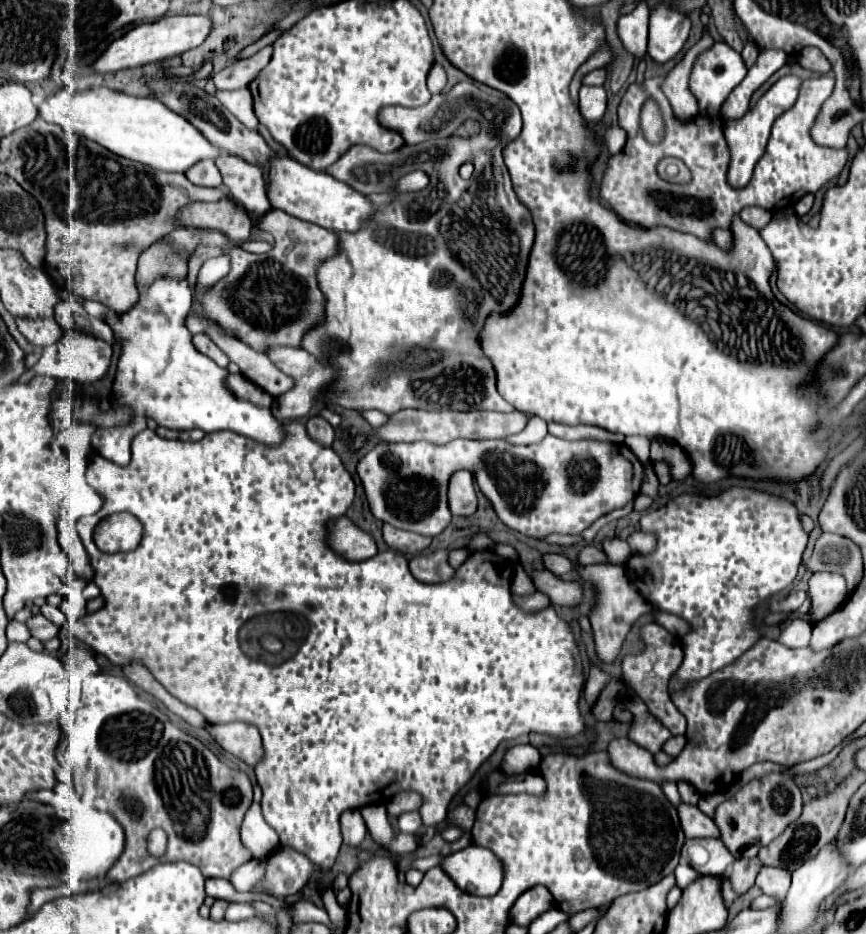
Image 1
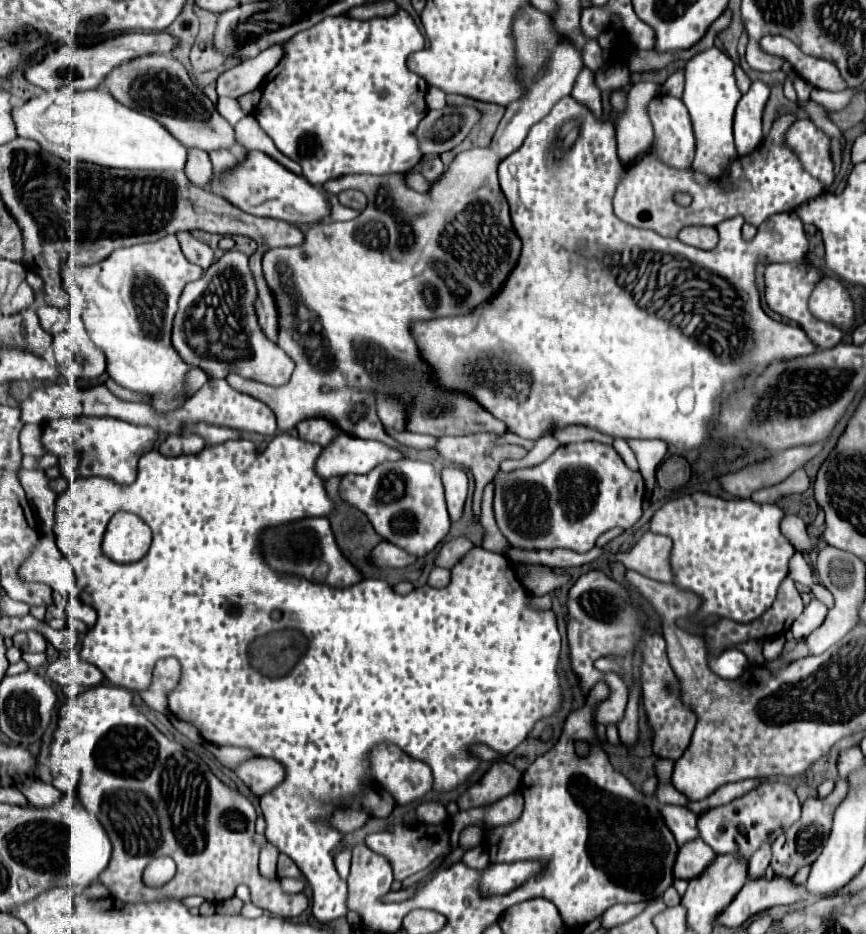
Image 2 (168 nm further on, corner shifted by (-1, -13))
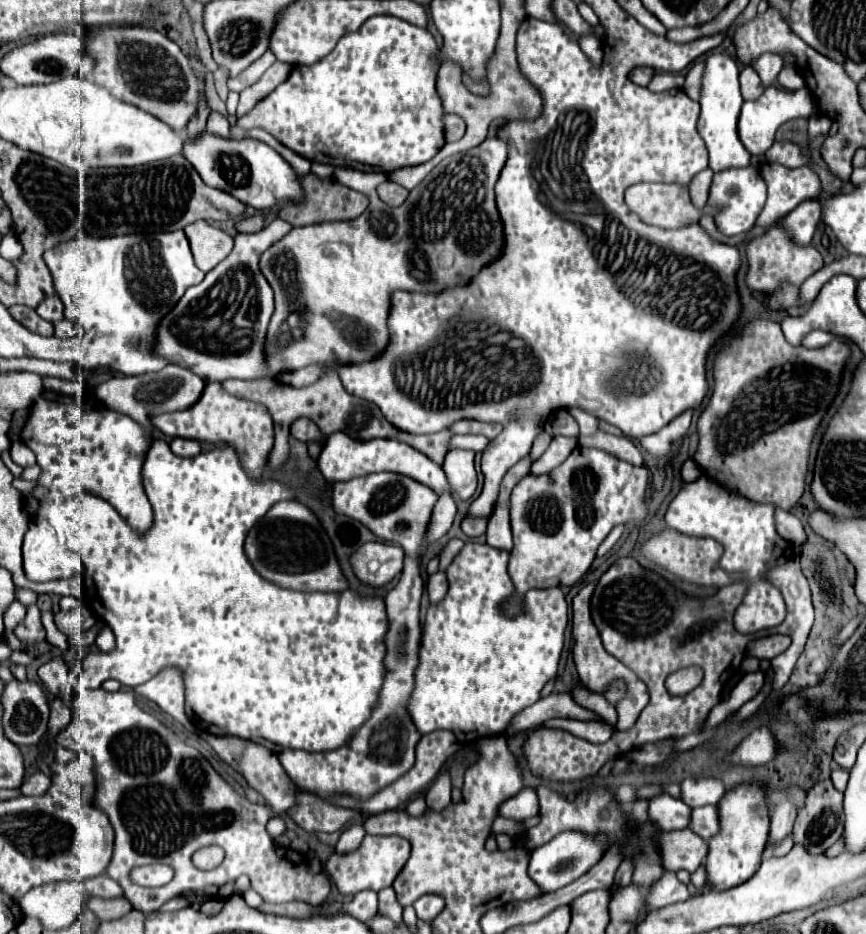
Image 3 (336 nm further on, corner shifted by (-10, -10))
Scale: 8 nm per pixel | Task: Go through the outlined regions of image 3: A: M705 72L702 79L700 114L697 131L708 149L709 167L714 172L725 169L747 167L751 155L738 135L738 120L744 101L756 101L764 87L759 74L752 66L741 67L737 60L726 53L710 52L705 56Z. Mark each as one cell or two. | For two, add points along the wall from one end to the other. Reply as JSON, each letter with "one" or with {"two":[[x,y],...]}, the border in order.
{"A":{"two":[[741,67],[739,70],[739,90],[744,100]]}}

